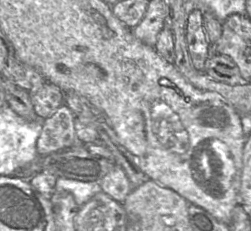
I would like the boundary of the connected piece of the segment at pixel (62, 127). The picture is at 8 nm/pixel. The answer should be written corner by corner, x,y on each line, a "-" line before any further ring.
63,104
51,117
44,120
36,149
41,157
67,149
76,143
75,117
73,112

